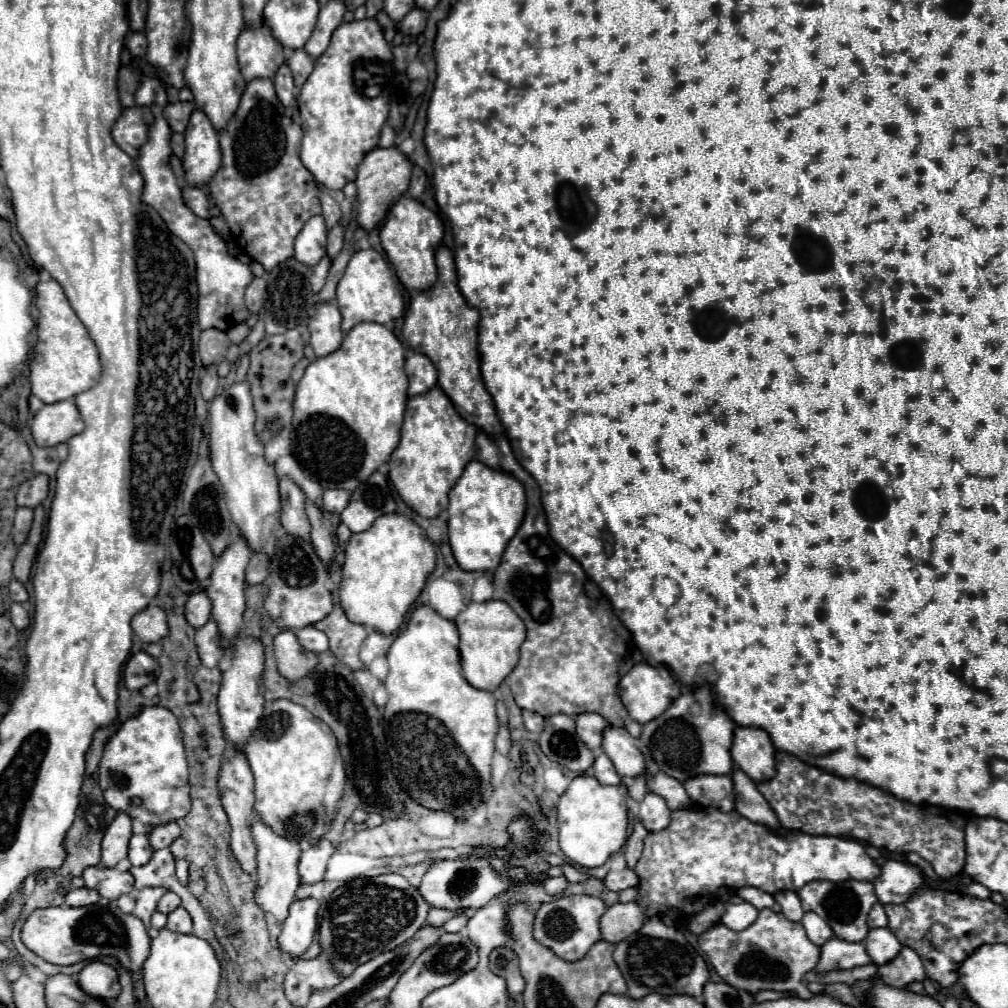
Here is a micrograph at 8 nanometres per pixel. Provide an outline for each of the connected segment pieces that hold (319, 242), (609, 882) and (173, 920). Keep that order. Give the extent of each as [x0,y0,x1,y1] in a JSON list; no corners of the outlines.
[[295,216,327,266],[603,868,639,892],[167,908,193,934]]

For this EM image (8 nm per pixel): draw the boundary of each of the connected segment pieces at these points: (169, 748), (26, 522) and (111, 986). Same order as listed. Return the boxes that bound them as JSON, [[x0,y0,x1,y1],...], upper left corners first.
[[99,706,191,828],[13,506,33,546],[77,960,121,1000]]

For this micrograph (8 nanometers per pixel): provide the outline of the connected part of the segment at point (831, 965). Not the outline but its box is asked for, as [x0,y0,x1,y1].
[813,938,871,974]

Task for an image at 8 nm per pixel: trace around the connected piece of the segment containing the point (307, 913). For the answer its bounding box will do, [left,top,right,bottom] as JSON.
[279,898,319,958]

